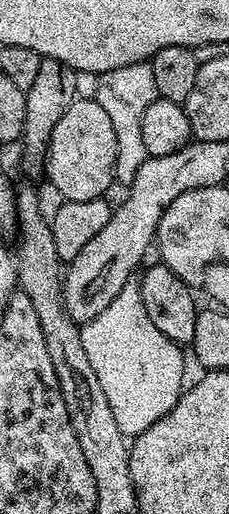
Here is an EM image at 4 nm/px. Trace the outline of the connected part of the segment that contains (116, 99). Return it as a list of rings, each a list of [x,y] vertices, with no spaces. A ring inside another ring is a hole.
[[[146,61],[129,63],[129,67],[113,67],[113,71],[100,73],[98,78],[97,91],[93,99],[109,114],[109,119],[113,122],[113,132],[117,134],[115,180],[131,185],[133,175],[137,175],[141,163],[145,163],[148,157],[145,143],[137,139],[141,135],[141,118],[145,116],[149,103],[160,98],[157,82],[153,76],[153,67]]]

